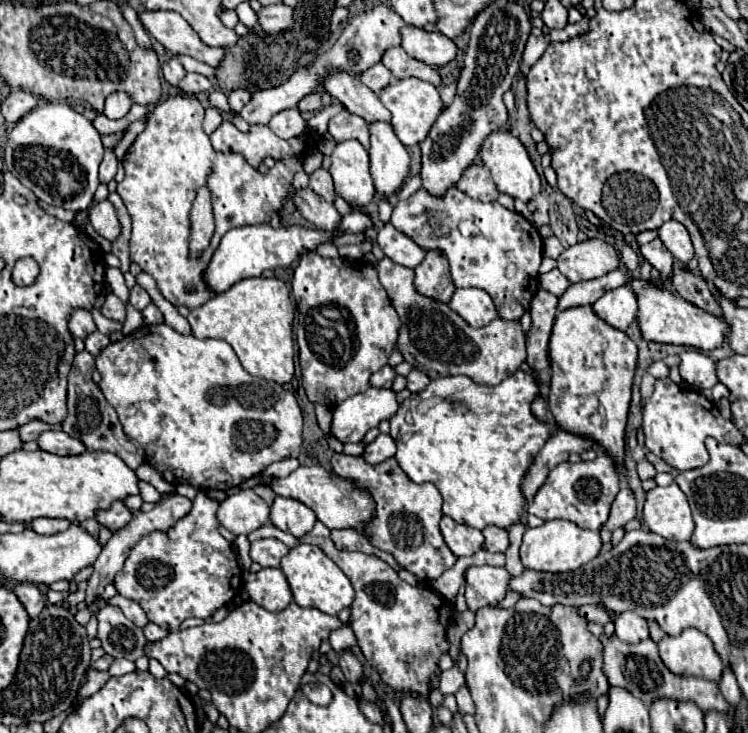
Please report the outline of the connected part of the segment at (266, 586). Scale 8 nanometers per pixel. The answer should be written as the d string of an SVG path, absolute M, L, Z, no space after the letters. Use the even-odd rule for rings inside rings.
M261 569L259 573L247 573L245 575L245 591L251 595L251 599L265 607L267 611L281 611L285 609L293 595L287 583L287 577L281 569Z

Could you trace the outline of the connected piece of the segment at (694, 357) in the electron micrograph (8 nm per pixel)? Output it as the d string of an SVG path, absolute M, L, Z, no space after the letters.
M691 349L681 353L679 357L679 373L685 383L689 383L695 389L711 389L717 383L715 363L707 355Z

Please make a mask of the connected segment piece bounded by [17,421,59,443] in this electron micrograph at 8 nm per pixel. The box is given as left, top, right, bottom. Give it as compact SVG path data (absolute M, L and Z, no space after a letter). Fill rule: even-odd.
M31 421L31 423L25 423L25 425L21 425L17 431L19 431L19 437L23 439L23 443L27 443L27 441L33 441L33 439L37 439L39 437L39 433L41 431L45 431L45 429L59 429L59 425L47 425L47 423L41 423L41 421Z

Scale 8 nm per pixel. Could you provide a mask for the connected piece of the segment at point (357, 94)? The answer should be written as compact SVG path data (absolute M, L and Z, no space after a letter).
M345 71L329 73L323 79L321 87L339 103L343 103L349 113L355 113L367 121L391 119L391 113L381 105L379 97L369 87L365 87L363 83L359 83L355 77L351 77Z

